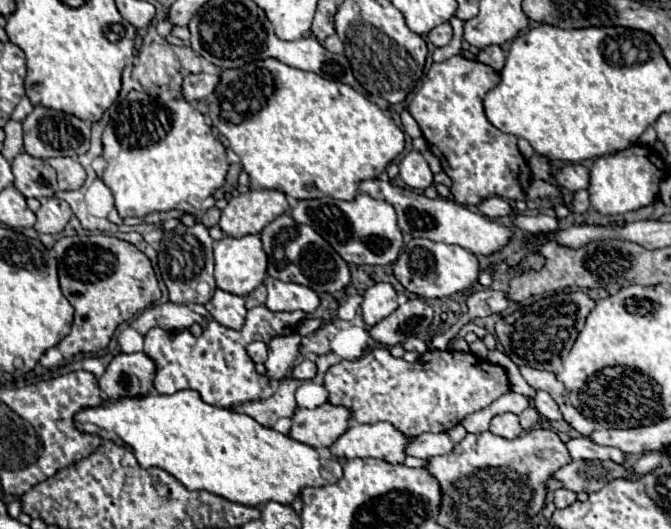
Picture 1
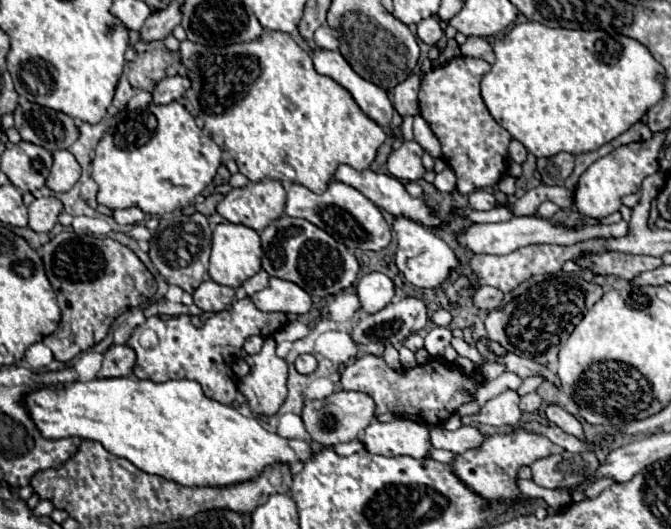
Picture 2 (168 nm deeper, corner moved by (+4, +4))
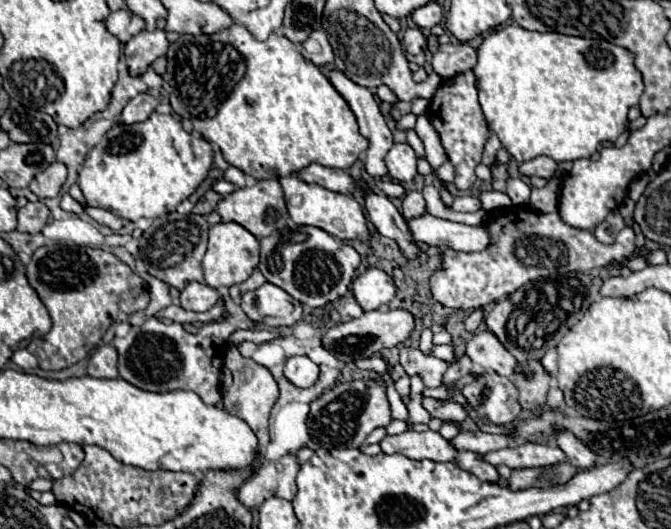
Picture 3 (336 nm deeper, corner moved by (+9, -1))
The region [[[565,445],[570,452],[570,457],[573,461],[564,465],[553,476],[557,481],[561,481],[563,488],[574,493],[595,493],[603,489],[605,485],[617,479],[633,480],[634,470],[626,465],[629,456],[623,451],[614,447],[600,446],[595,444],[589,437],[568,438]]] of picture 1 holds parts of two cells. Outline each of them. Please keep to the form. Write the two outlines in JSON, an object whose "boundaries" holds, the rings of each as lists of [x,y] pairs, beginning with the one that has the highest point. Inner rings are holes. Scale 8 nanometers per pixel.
{"boundaries":[[[[589,437],[568,438],[565,445],[570,452],[572,460],[595,460],[612,461],[613,463],[626,464],[629,456],[614,447],[600,446],[595,444]]],[[[573,460],[567,465],[564,465],[558,472],[553,476],[557,481],[561,481],[563,488],[574,493],[595,493],[603,489],[605,485],[617,479],[633,480],[634,470],[626,464],[613,463],[612,461],[599,461],[595,460]]]]}

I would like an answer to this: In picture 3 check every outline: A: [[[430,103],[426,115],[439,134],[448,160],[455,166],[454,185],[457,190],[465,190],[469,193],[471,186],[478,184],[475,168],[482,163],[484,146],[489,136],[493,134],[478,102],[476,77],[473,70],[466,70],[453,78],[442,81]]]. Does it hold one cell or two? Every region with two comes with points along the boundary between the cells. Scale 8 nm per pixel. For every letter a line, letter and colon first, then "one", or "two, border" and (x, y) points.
A: one

